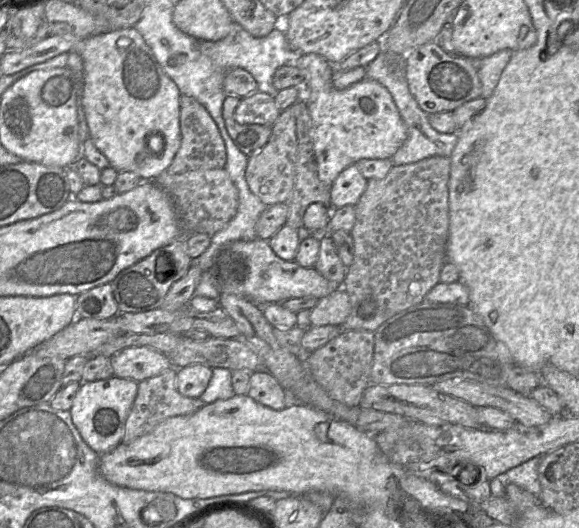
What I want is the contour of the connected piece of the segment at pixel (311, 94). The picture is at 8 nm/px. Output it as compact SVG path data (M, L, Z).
M315 53L298 54L294 57L293 64L304 71L305 100L312 120L310 137L314 145L317 172L321 182L331 187L345 168L360 159L392 158L407 138L407 127L387 88L366 77L346 89L338 90L333 85L334 65Z

